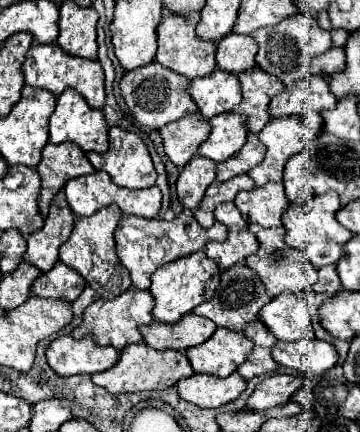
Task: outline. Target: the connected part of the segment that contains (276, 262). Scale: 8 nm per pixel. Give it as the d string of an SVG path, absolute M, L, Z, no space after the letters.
M256 223L250 225L250 231L256 235L260 247L252 257L246 257L246 265L258 273L258 277L264 281L266 291L270 297L280 295L282 291L290 291L290 293L300 293L304 289L308 289L310 285L316 283L318 279L318 271L316 267L308 261L308 255L304 251L292 249L284 243L284 227L274 227L274 229L264 229Z

